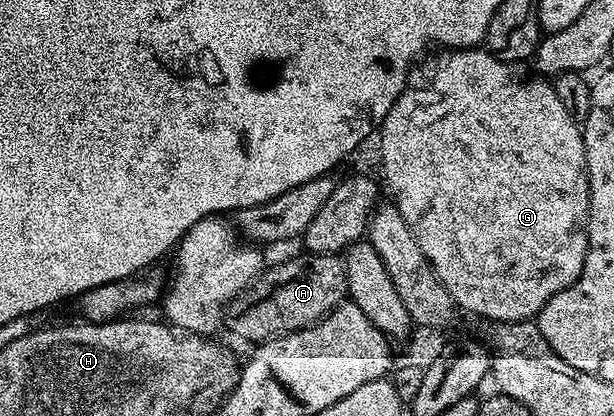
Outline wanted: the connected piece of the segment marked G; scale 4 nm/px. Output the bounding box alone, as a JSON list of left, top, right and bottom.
[378,46,591,324]

